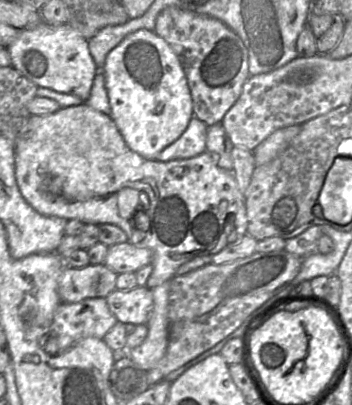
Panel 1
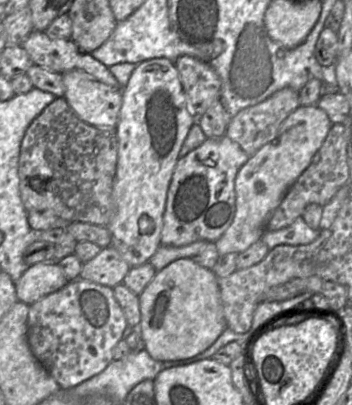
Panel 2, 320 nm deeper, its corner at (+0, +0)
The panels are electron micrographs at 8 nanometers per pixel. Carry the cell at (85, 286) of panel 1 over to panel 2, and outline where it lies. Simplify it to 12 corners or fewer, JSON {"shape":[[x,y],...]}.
{"shape":[[58,262],[28,267],[15,282],[32,305],[69,281]]}

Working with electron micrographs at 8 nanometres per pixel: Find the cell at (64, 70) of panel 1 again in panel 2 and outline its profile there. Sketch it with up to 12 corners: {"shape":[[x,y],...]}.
{"shape":[[62,74],[64,98],[87,124],[116,129],[122,89]]}

